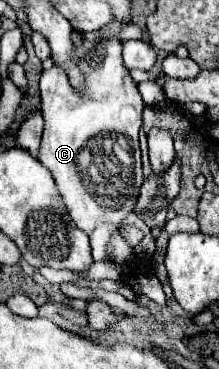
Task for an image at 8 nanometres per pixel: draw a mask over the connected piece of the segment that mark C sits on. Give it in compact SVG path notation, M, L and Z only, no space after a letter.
M114 20L102 30L86 32L84 46L76 48L80 68L86 74L86 94L78 94L70 86L60 66L44 70L40 78L44 136L38 160L52 172L74 224L88 234L94 260L108 260L106 244L132 212L144 180L138 146L144 102L138 84L122 64L118 40L122 26L120 20Z

